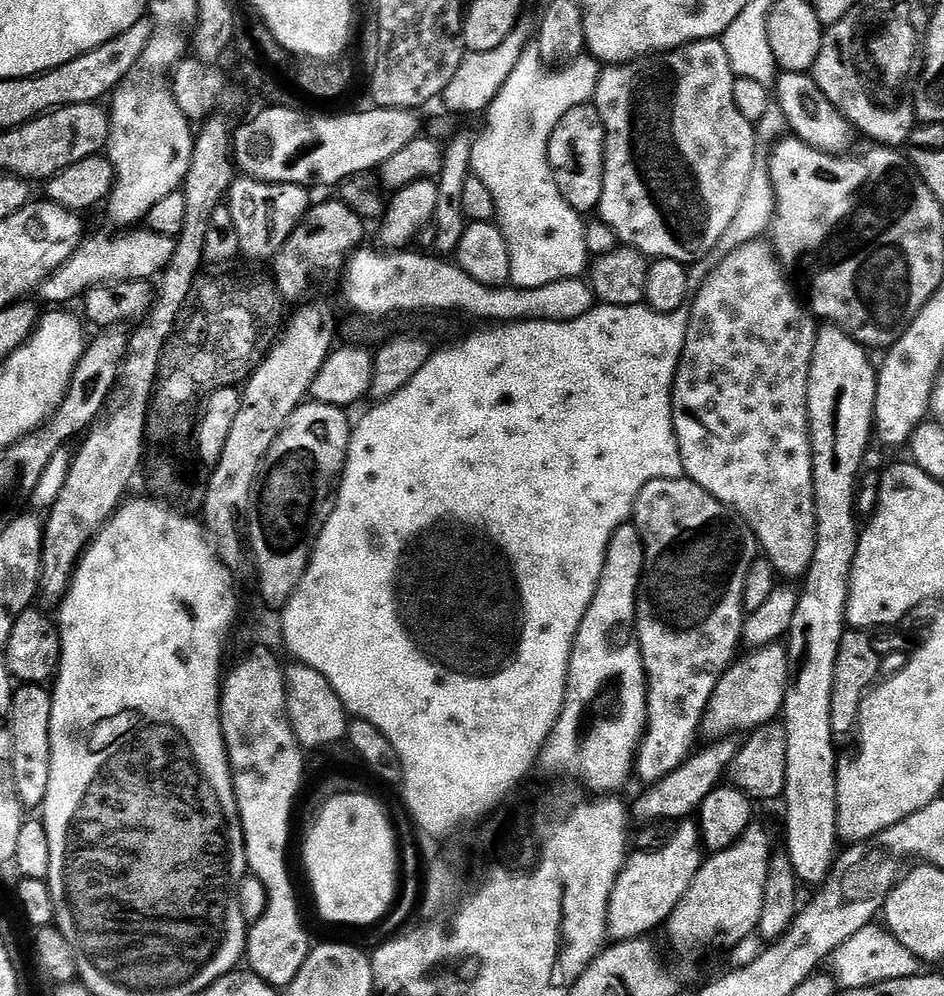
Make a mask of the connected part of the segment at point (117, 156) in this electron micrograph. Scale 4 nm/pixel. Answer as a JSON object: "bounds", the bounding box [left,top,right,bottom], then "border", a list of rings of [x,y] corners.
{"bounds":[106,86,194,226],"border":[[[124,86],[111,97],[110,123],[108,126],[108,147],[106,155],[112,163],[116,175],[116,185],[108,195],[106,209],[108,216],[120,226],[136,226],[147,221],[150,210],[162,202],[169,194],[181,191],[184,179],[190,170],[194,128],[182,110],[176,105],[173,97],[167,92],[159,92],[156,88],[128,88]]]}

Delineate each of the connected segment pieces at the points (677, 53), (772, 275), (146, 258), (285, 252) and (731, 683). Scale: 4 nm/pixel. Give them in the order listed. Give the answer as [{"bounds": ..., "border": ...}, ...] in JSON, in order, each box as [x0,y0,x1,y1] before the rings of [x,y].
[{"bounds":[594,39,757,266],"border":[[[719,39],[715,40],[695,40],[693,44],[686,44],[683,48],[675,48],[673,52],[661,52],[655,56],[647,56],[644,60],[635,60],[629,64],[618,64],[615,66],[608,66],[601,71],[600,81],[596,87],[596,95],[594,103],[596,108],[600,111],[600,117],[604,123],[606,130],[606,142],[604,143],[604,185],[602,186],[602,198],[600,199],[600,207],[598,209],[598,216],[603,223],[609,225],[616,235],[617,241],[621,245],[629,248],[636,248],[639,252],[643,252],[649,258],[658,260],[676,260],[679,264],[685,266],[692,266],[692,263],[702,262],[714,250],[714,246],[718,246],[720,239],[726,234],[726,230],[730,226],[730,222],[734,222],[734,218],[741,212],[744,207],[744,197],[749,195],[752,184],[752,171],[756,168],[756,131],[757,129],[746,118],[742,118],[742,113],[738,111],[738,106],[734,106],[734,82],[737,76],[732,72],[730,66],[730,58],[726,58],[726,50],[723,43]]]},{"bounds":[672,242,818,577],"border":[[[753,242],[741,244],[733,250],[713,272],[704,276],[704,285],[695,289],[688,308],[688,329],[686,346],[682,350],[680,365],[676,371],[676,381],[672,387],[672,421],[678,438],[678,446],[684,463],[684,476],[693,480],[702,490],[706,490],[718,502],[722,502],[746,525],[763,555],[776,568],[781,577],[803,577],[814,558],[816,541],[816,499],[814,498],[814,478],[812,477],[812,441],[808,430],[808,383],[810,382],[810,362],[814,358],[814,342],[818,331],[815,319],[806,311],[805,305],[796,301],[797,293],[788,289],[776,258],[770,253],[767,243]]]},{"bounds":[38,230,176,306],"border":[[[124,230],[117,240],[81,239],[76,252],[60,268],[41,282],[38,296],[48,306],[68,306],[71,300],[79,301],[89,288],[109,282],[148,282],[159,277],[176,249],[175,239],[159,236],[147,230]]]},{"bounds":[270,198,365,301],"border":[[[339,198],[324,200],[321,204],[313,203],[300,225],[290,234],[290,238],[286,238],[284,245],[276,251],[270,264],[276,289],[285,301],[303,301],[315,280],[320,280],[331,272],[343,273],[350,253],[365,243],[364,227],[365,221]]]},{"bounds":[702,642,790,738],"border":[[[777,642],[762,644],[748,651],[752,652],[745,651],[725,670],[710,698],[702,729],[705,737],[708,735],[708,738],[728,738],[736,734],[732,732],[748,734],[764,724],[773,723],[783,713],[790,678],[787,647]]]}]

